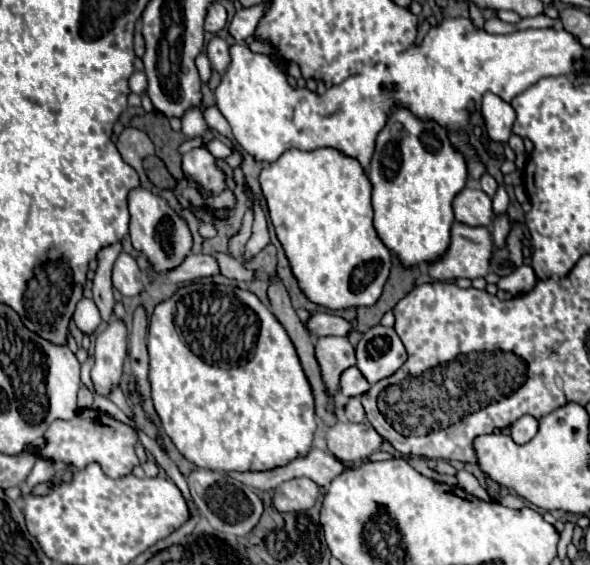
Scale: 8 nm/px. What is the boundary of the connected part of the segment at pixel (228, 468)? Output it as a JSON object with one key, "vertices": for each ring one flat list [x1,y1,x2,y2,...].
{"vertices":[[190,284,154,308,148,336,150,384,164,434,198,468,220,472,266,472,286,466,312,448,316,420,310,382,276,316,248,290]]}

